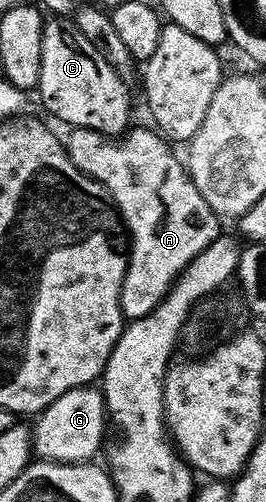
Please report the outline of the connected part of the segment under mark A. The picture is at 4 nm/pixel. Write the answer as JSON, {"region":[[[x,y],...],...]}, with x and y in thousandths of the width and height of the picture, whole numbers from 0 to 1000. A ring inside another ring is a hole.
{"region":[[[274,253],[252,263],[256,277],[248,269],[263,321],[395,373],[489,470],[481,534],[451,586],[459,624],[481,639],[568,624],[699,528],[835,466],[831,430],[774,408],[774,392],[744,384],[680,311],[673,317],[643,301],[635,279],[583,259],[508,253],[455,277],[320,253]]]}

